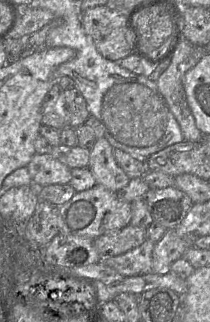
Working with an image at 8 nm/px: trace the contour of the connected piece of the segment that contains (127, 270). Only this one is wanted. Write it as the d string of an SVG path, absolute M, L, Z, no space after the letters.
M145 240L139 247L124 254L101 258L99 262L114 269L123 277L152 273L152 253L155 243Z

